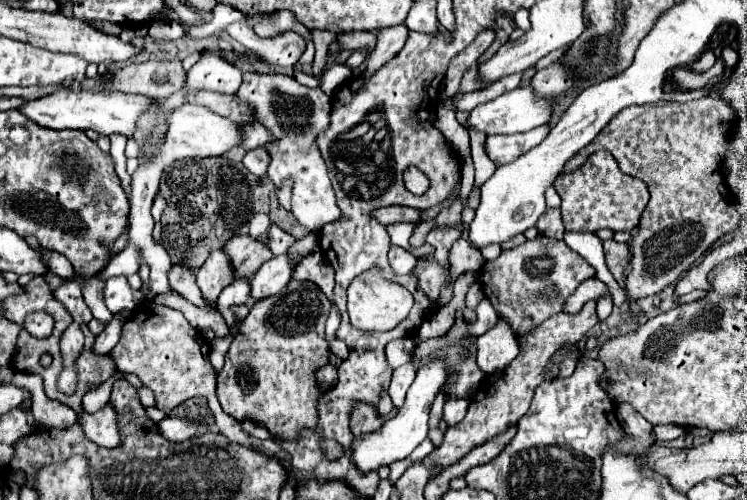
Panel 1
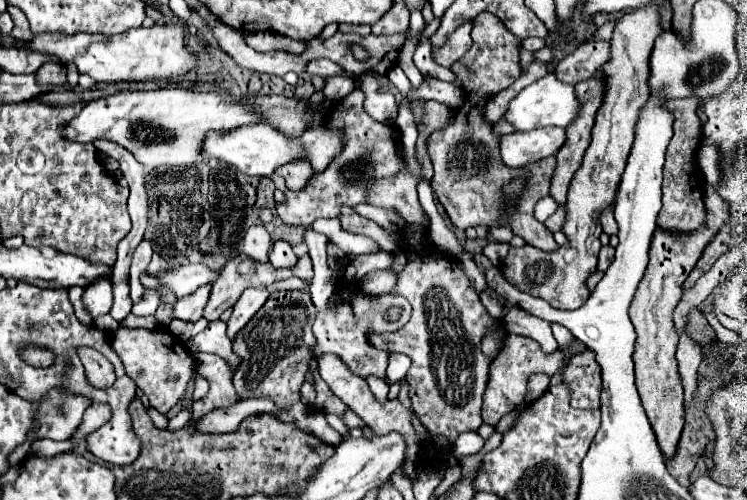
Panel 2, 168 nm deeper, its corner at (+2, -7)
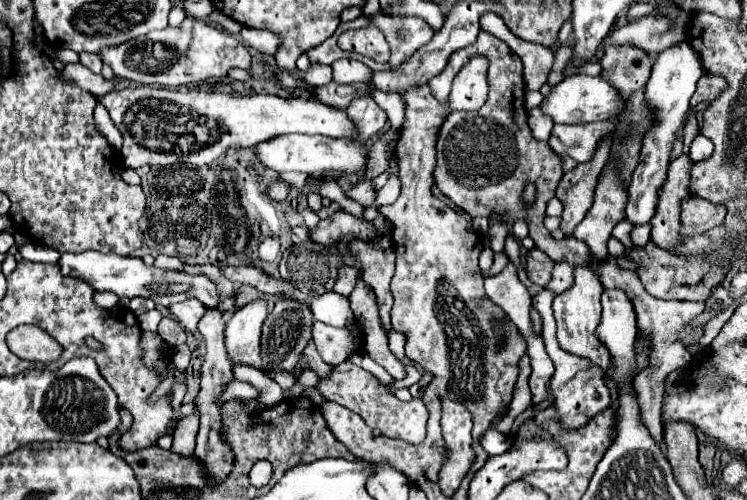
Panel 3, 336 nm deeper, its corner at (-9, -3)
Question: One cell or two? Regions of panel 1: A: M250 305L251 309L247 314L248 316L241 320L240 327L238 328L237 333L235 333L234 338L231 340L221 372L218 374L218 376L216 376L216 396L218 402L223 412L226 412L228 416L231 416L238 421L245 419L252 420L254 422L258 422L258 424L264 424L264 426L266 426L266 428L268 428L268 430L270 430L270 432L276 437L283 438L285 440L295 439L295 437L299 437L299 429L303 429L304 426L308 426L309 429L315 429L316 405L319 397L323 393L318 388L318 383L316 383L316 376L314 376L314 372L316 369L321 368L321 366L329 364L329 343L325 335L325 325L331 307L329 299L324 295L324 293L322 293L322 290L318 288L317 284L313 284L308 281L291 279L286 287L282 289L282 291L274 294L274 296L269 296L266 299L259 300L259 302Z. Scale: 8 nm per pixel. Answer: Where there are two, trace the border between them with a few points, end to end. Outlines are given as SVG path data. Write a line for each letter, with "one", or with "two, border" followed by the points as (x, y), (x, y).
A: one

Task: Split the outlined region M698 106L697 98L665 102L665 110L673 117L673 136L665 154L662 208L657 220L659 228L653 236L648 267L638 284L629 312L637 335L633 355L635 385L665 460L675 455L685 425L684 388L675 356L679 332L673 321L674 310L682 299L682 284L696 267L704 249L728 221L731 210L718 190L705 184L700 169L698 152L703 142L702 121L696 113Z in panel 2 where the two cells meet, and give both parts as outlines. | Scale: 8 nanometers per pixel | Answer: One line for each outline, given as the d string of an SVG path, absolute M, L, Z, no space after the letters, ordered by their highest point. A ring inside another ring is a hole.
M697 98L671 99L664 108L673 117L673 136L666 149L661 183L662 208L658 214L659 228L670 234L692 234L704 227L707 221L705 179L700 169L698 152L702 147L702 121L696 113Z
M711 185L705 186L705 204L707 221L698 231L682 235L670 234L658 228L650 246L648 267L638 284L629 312L637 335L633 355L635 385L665 460L675 455L685 425L684 388L675 356L679 332L675 329L673 321L674 310L682 299L682 284L696 267L704 249L730 217L731 206Z

